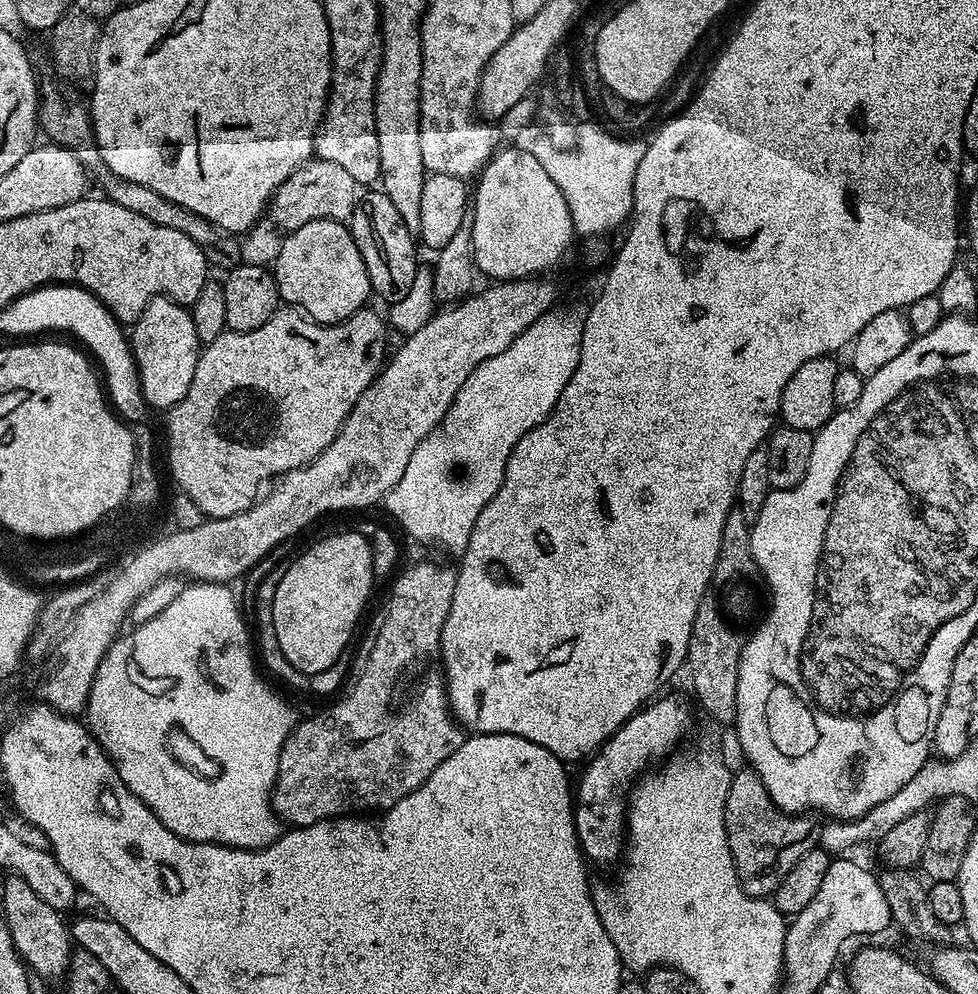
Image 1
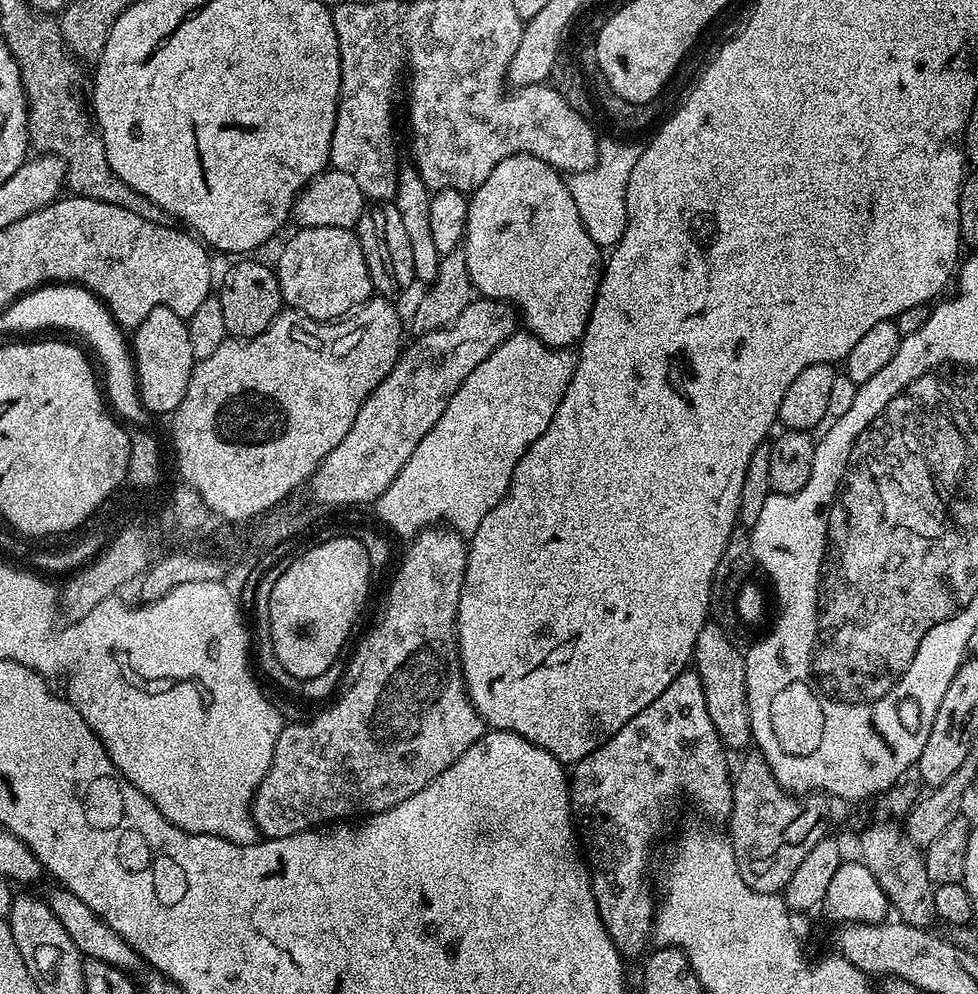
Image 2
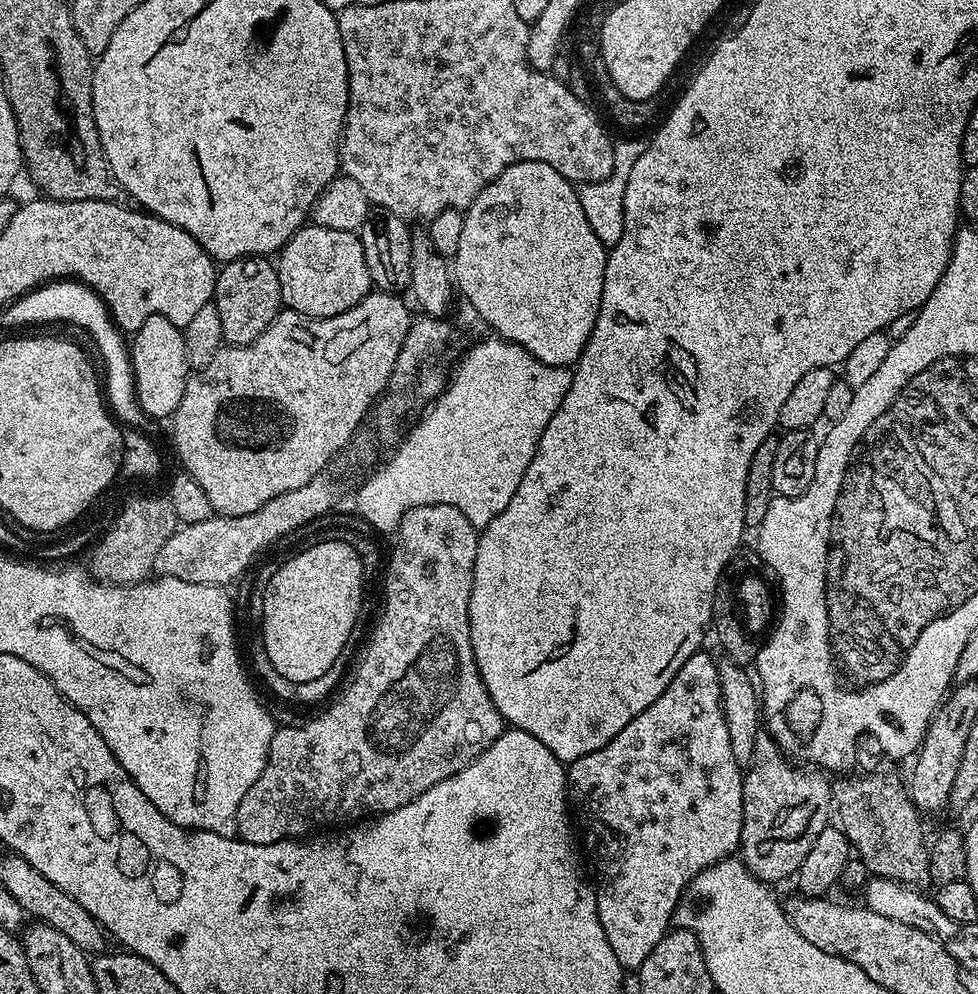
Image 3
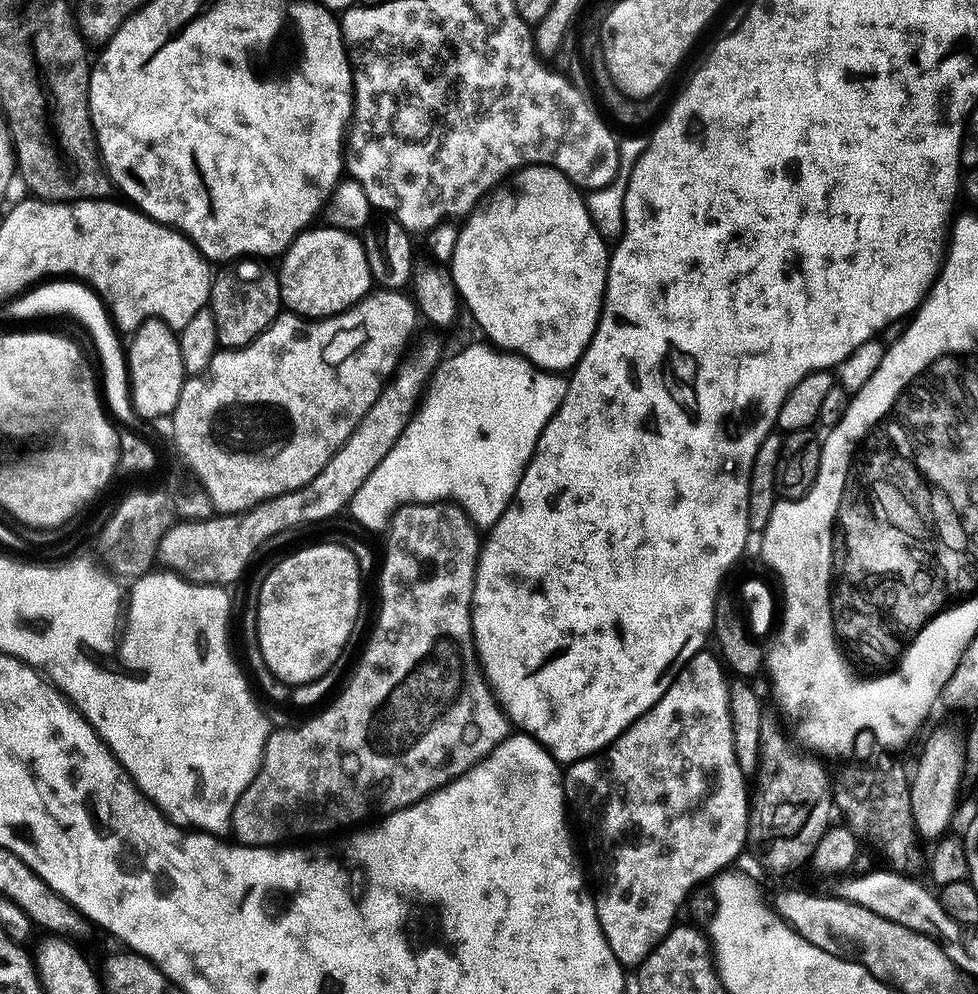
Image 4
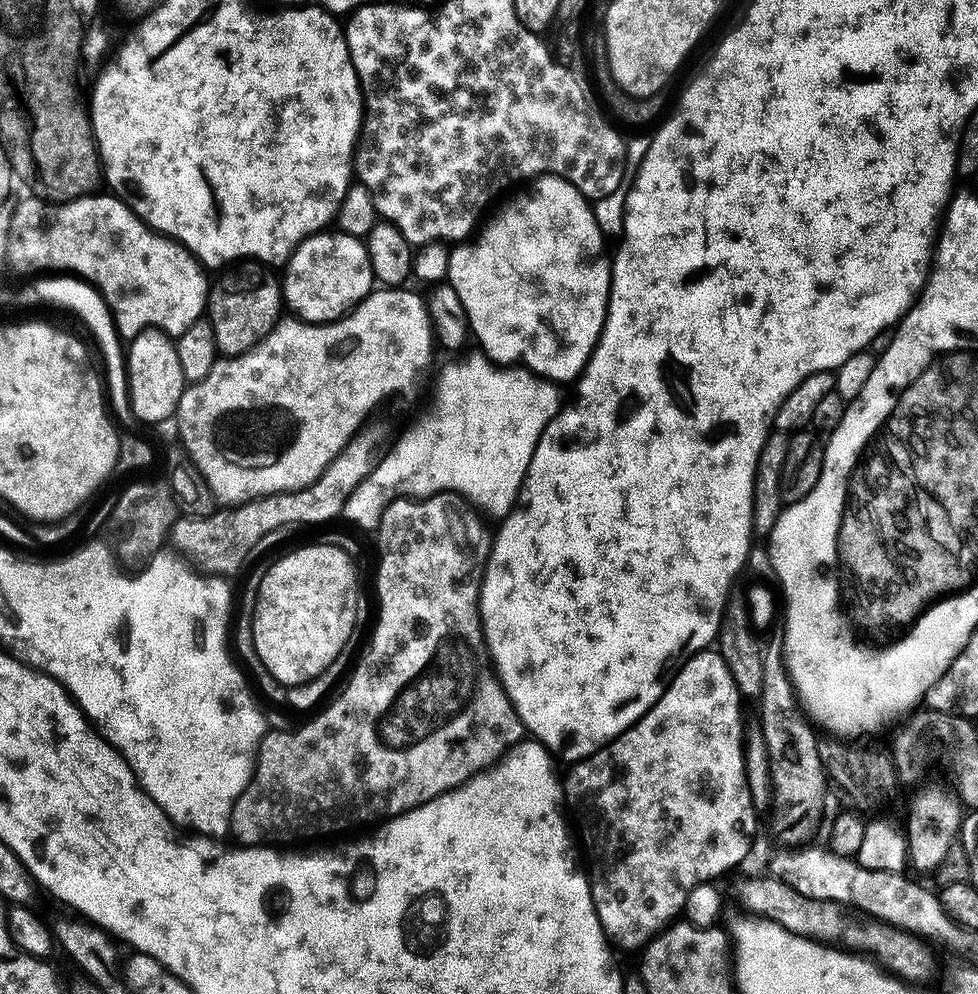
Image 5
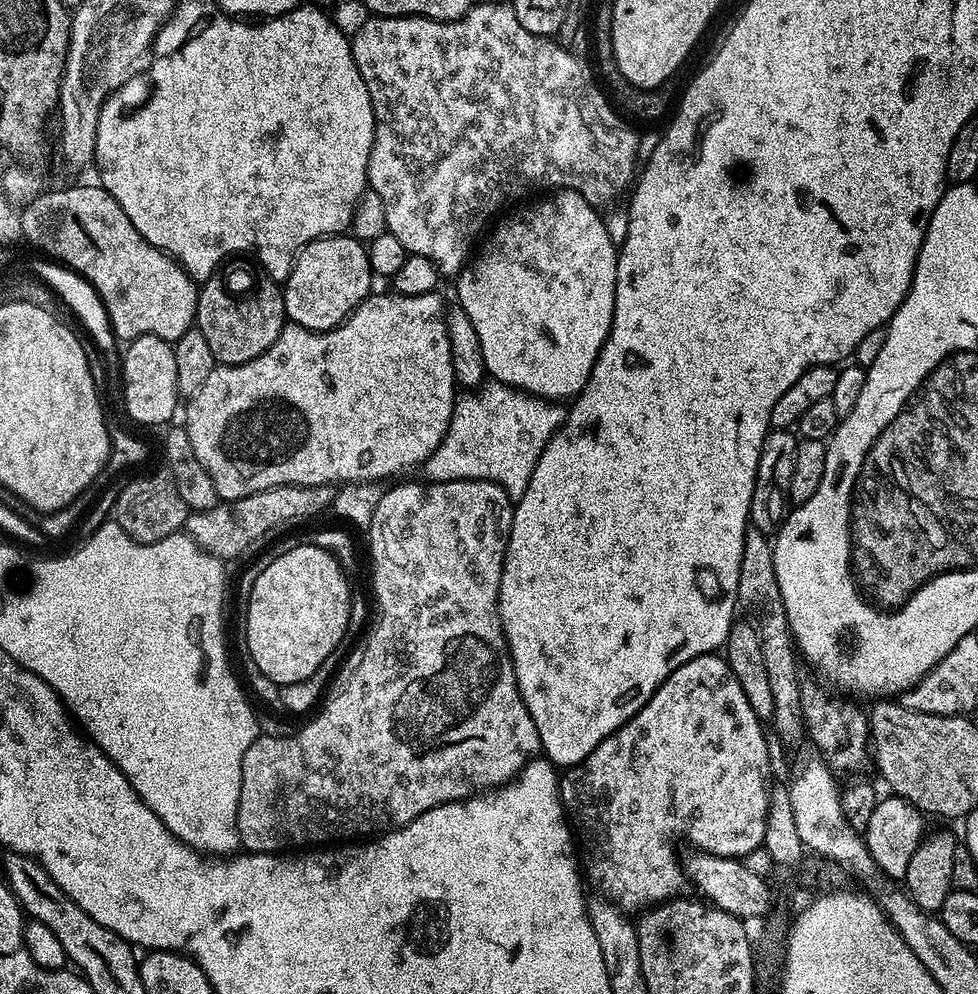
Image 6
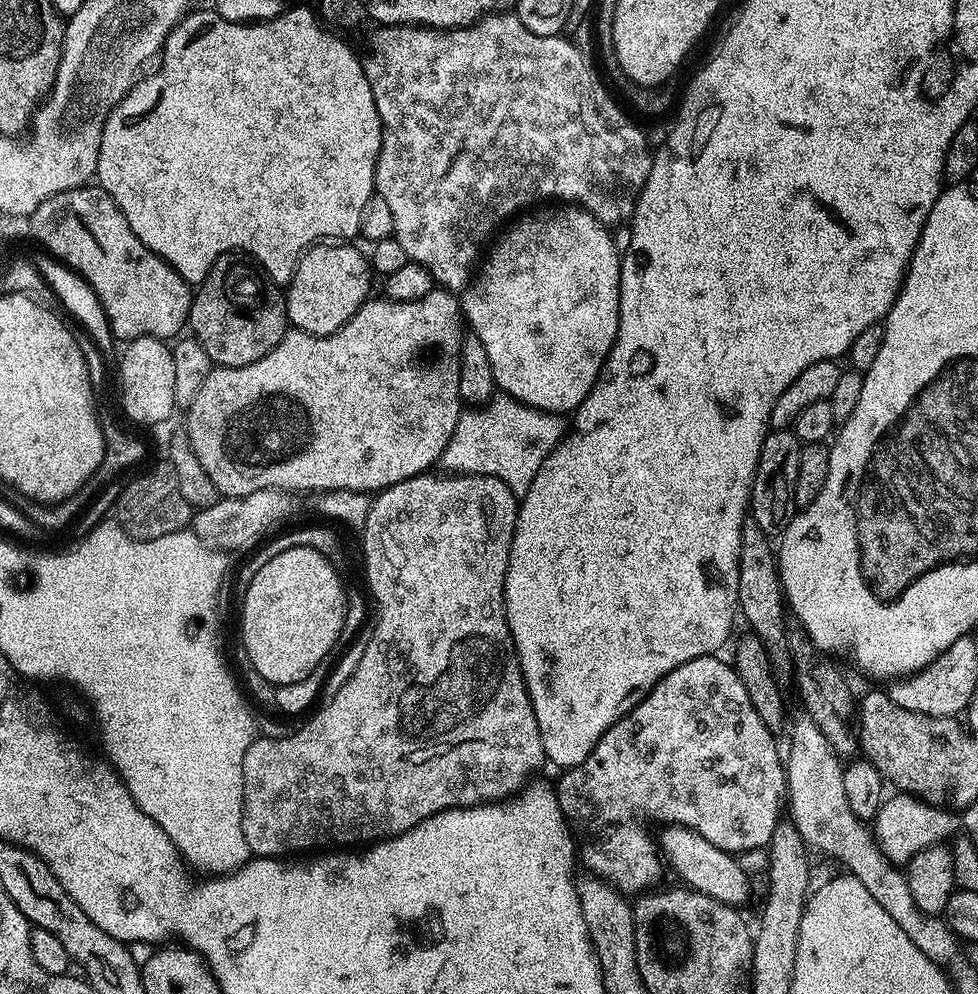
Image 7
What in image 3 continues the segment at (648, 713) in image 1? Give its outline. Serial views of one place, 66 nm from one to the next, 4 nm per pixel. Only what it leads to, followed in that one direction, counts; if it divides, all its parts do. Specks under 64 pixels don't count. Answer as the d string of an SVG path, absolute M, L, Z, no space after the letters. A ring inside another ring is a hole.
M707 651L695 652L674 674L670 686L662 690L662 694L642 714L638 714L633 720L619 732L606 746L586 754L582 758L571 761L566 768L566 800L574 813L574 820L580 823L584 831L584 844L596 863L596 909L598 918L602 922L602 930L606 934L606 942L610 942L610 950L614 950L614 958L618 958L621 969L639 970L642 962L646 962L650 950L662 942L662 938L670 931L668 924L672 915L676 912L676 903L680 896L685 895L686 889L692 880L704 868L710 868L720 860L731 857L739 849L740 835L742 834L742 786L744 777L741 765L736 763L734 754L730 750L730 732L726 730L726 718L720 705L720 683L718 682L718 666L707 656Z

